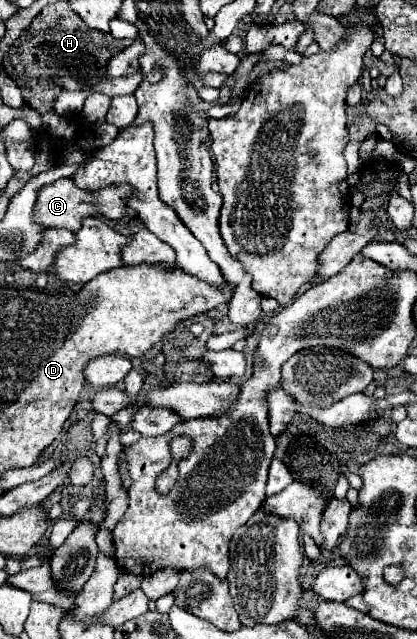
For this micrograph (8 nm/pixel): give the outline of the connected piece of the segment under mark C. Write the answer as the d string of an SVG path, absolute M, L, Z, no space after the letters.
M58 179L50 185L44 185L34 203L34 223L42 229L68 229L78 231L80 219L86 215L102 213L108 219L120 219L126 211L126 199L130 197L130 185L120 185L118 189L102 189L102 193L82 193L82 189L74 189L70 179Z

